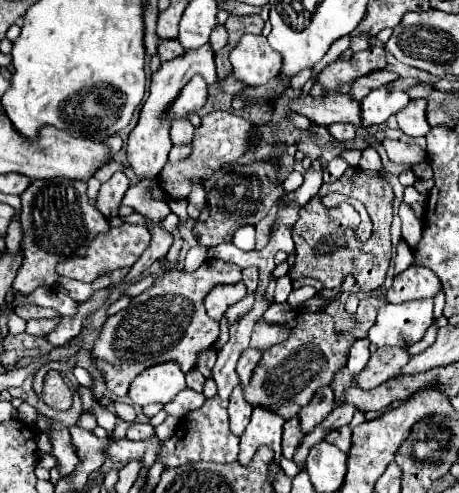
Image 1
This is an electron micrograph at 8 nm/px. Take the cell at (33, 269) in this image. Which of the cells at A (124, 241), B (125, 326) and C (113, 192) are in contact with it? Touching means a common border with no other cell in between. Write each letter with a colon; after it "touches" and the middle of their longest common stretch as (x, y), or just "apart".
A: touches (80, 255)
B: apart
C: touches (100, 210)

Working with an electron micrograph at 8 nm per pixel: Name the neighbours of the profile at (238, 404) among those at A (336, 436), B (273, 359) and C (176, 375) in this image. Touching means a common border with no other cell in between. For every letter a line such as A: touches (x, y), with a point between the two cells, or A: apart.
A: apart
B: touches (244, 397)
C: apart

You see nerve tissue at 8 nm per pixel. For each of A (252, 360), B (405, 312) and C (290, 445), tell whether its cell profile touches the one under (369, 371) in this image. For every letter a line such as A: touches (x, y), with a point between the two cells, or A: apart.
A: apart
B: touches (393, 345)
C: apart

